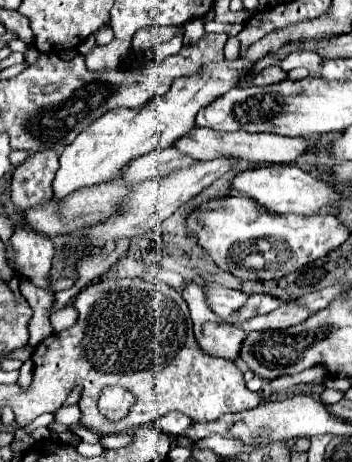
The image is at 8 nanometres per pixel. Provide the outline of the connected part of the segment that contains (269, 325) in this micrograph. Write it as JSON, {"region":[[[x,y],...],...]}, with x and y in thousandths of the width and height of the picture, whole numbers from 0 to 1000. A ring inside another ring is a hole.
{"region":[[[793,662],[770,680],[747,680],[736,688],[713,688],[713,693],[690,697],[685,710],[696,719],[719,719],[719,714],[804,714],[804,710],[821,710],[821,706],[838,706],[838,701],[861,697],[878,680],[884,680],[884,671],[872,671],[861,662]]]}

